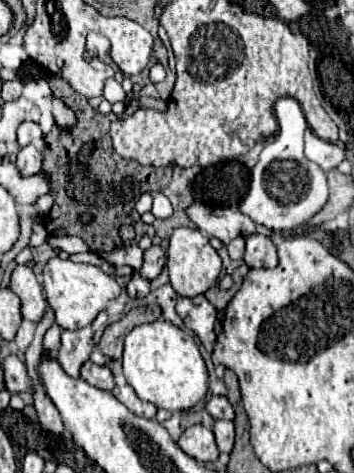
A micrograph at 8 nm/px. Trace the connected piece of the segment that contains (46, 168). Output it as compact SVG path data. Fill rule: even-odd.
M57 75L49 79L51 91L69 109L73 109L77 123L67 129L53 127L45 135L43 149L43 173L51 179L53 175L53 209L49 211L49 221L45 227L49 235L77 235L81 237L91 253L111 251L119 243L119 227L131 225L129 213L135 207L135 191L131 185L139 185L139 193L161 191L171 181L171 167L157 169L145 167L115 155L109 139L109 123L113 115L99 115L83 95L75 93L67 81ZM91 215L91 221L83 223L79 217Z

